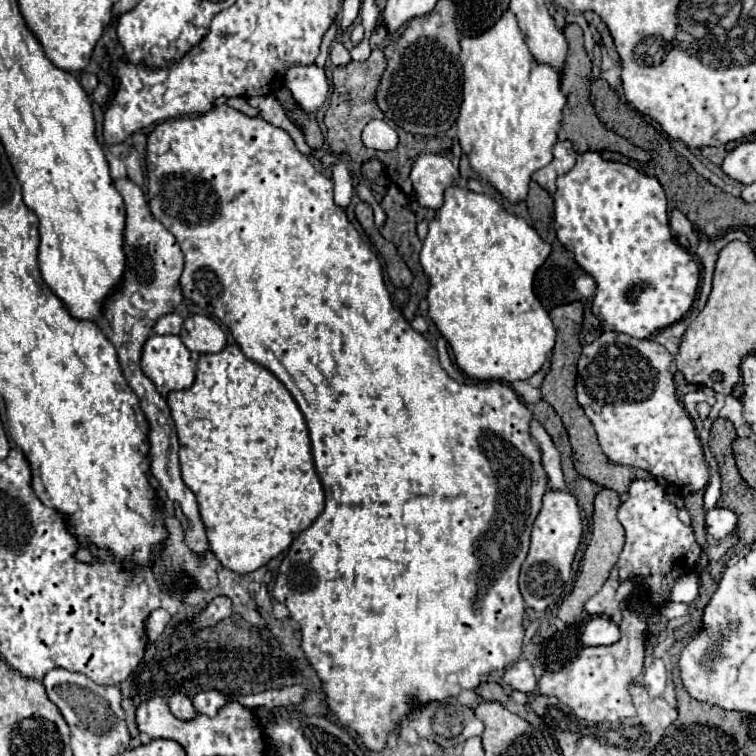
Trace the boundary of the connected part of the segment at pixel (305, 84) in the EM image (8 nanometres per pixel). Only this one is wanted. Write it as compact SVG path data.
M293 66L285 74L285 84L293 94L295 102L305 112L317 112L327 100L329 84L325 78L325 70L313 66Z

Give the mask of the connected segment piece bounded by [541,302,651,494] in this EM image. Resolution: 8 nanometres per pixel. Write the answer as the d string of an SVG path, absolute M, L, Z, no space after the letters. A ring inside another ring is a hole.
M571 302L571 304L563 304L551 310L551 320L557 328L557 344L553 348L553 356L551 356L551 368L543 380L541 392L543 392L543 400L549 402L555 412L561 416L571 446L573 446L573 460L575 460L575 468L581 476L589 478L591 482L603 486L603 488L611 488L617 494L629 492L629 486L633 480L643 478L649 480L651 474L641 470L641 468L633 468L633 466L617 466L613 464L601 450L599 442L597 442L597 434L595 428L591 424L591 420L585 416L583 408L577 402L577 394L575 394L575 378L577 378L577 360L581 354L581 342L579 342L579 332L581 332L581 324L583 324L583 304L581 302Z

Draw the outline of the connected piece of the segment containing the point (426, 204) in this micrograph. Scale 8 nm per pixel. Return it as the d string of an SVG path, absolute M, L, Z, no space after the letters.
M421 154L413 160L411 182L415 198L423 208L439 210L443 204L443 192L455 182L457 170L449 158L439 154Z

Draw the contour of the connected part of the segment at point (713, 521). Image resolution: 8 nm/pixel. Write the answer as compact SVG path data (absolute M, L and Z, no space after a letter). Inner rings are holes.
M713 508L707 512L707 532L715 540L723 540L725 536L733 534L737 528L737 516L735 512L727 508Z

